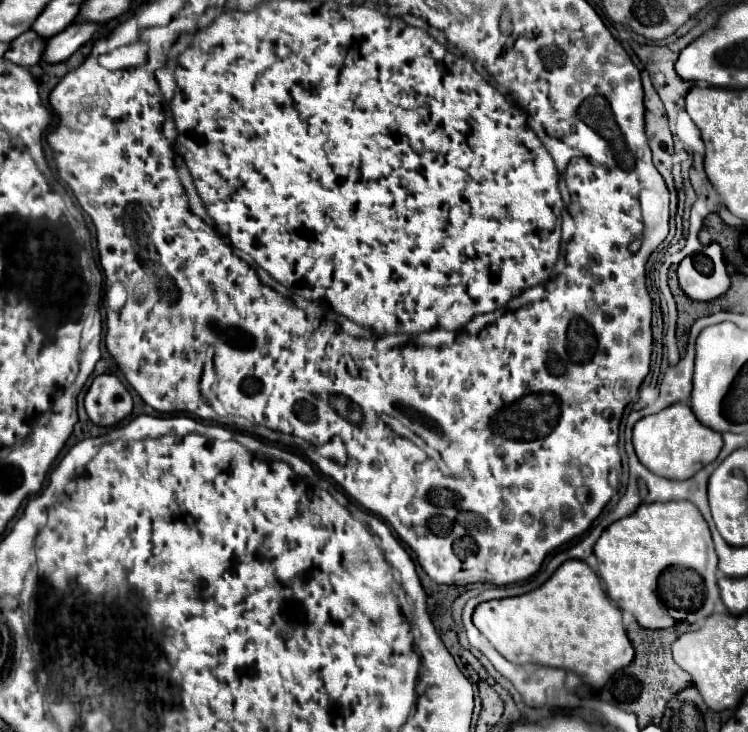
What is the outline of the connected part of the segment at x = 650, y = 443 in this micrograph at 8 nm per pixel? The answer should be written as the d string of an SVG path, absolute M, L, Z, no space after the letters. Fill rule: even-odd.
M676 403L668 409L662 409L656 415L648 415L640 419L634 425L632 443L636 455L646 465L646 469L652 469L652 473L666 479L688 479L718 457L722 449L722 435L702 425L692 413L690 405Z

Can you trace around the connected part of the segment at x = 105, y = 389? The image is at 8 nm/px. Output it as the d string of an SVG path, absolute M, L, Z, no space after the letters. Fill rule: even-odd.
M98 375L84 397L84 407L96 425L112 427L130 415L132 397L118 377Z

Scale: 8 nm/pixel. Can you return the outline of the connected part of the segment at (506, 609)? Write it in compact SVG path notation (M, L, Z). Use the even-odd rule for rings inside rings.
M578 559L562 563L542 587L530 593L478 605L472 619L478 631L508 661L574 671L592 687L602 687L610 675L634 657L622 625L622 611L608 599L598 575Z

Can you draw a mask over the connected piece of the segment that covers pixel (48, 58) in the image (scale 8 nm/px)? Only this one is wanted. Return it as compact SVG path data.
M70 25L54 37L46 39L46 47L42 51L44 63L62 63L66 61L80 45L92 39L92 35L100 29L100 25Z

